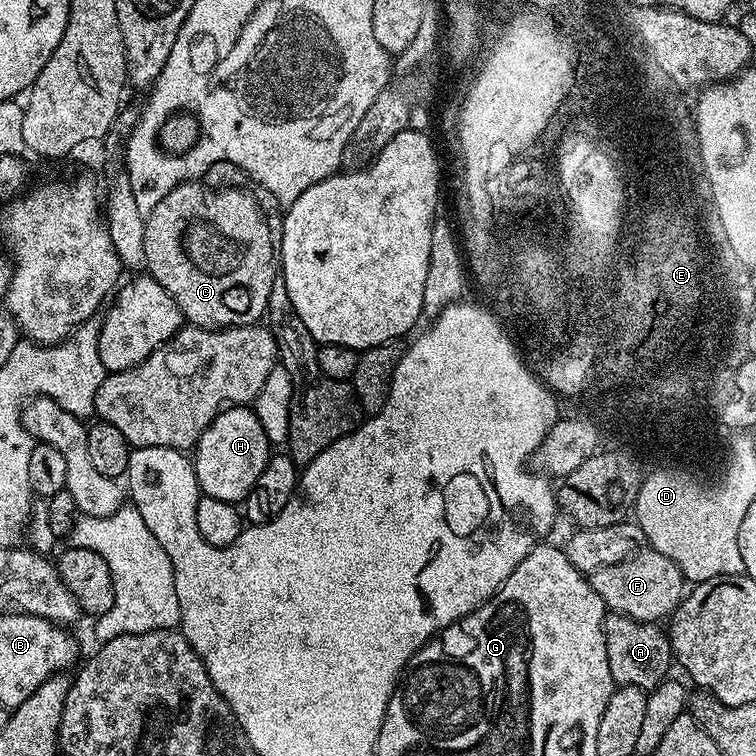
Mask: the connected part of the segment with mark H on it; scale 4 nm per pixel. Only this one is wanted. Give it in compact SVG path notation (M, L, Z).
M248 406L225 408L214 418L214 422L210 422L210 426L206 426L194 449L196 477L201 493L239 505L250 494L254 482L258 482L258 474L262 474L269 455L266 430L262 430L262 422L258 422L255 411Z

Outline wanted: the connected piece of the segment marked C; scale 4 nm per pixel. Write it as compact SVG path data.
M203 182L179 184L177 188L170 190L170 194L166 194L166 198L162 198L162 202L158 202L158 206L154 206L154 210L150 210L150 214L144 221L146 230L144 263L147 275L153 276L162 286L162 290L166 290L166 294L170 294L170 298L174 298L174 302L178 302L180 313L184 315L185 321L198 328L237 328L257 323L268 311L270 290L274 286L274 278L278 275L278 244L264 217L264 212L260 209L256 197L251 191L243 192L242 189L236 187L209 186Z

